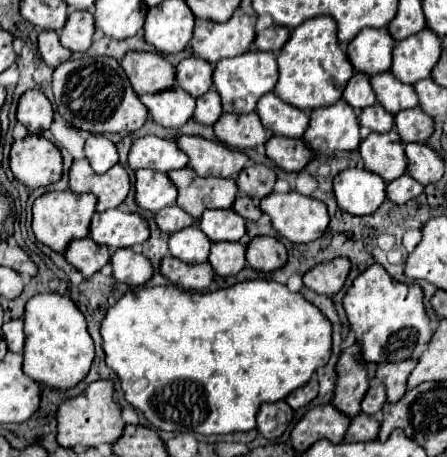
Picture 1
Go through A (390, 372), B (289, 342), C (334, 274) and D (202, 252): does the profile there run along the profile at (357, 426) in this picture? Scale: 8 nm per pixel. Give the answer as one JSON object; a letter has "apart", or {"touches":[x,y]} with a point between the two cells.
{"A":"apart","B":"apart","C":"apart","D":"apart"}

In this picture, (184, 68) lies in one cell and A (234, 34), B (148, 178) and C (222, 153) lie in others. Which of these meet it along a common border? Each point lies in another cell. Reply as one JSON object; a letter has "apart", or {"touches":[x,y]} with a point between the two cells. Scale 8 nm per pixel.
{"A":{"touches":[203,59]},"B":"apart","C":"apart"}

